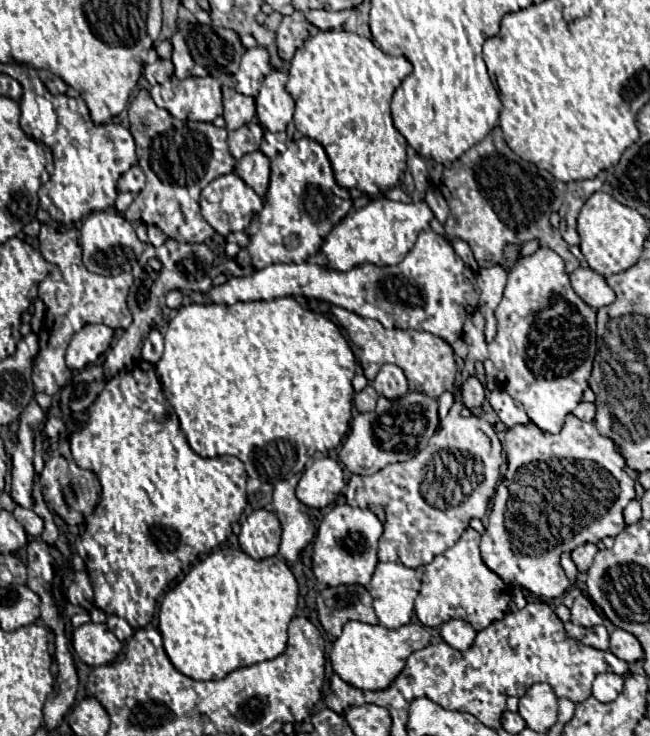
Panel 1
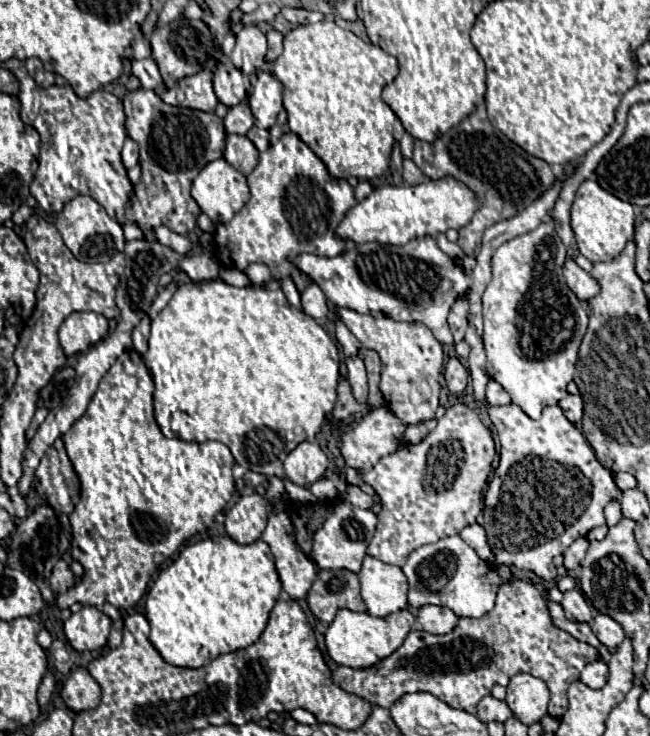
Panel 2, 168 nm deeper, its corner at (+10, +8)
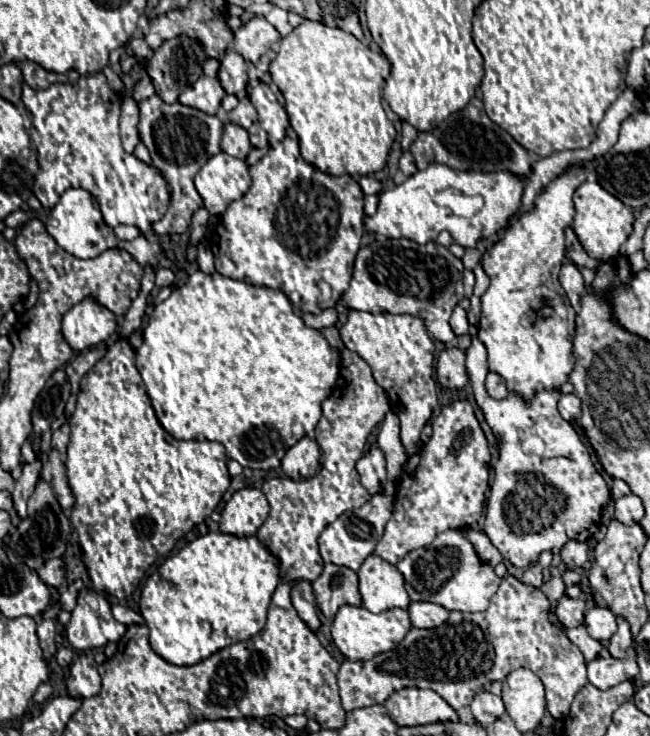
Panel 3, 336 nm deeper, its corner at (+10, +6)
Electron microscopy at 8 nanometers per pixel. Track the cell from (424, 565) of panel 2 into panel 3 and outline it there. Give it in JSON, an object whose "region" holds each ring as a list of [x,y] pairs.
{"region":[[[461,529],[445,531],[437,535],[431,545],[409,551],[395,567],[405,577],[405,589],[411,601],[431,601],[449,611],[485,611],[489,607],[489,599],[495,595],[501,583],[493,567],[477,557],[473,545]]]}

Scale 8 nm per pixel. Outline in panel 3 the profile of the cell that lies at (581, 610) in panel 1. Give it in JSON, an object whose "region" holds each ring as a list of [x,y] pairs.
{"region":[[[563,597],[557,603],[557,617],[559,617],[559,623],[567,629],[579,627],[583,623],[583,617],[585,617],[585,603],[581,599]]]}

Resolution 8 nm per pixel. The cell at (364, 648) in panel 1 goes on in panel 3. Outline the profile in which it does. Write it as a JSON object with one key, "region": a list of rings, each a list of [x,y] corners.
{"region":[[[343,605],[335,619],[333,619],[333,627],[331,627],[331,635],[333,641],[337,645],[337,649],[351,661],[365,661],[371,659],[377,653],[383,651],[391,651],[395,649],[403,637],[407,635],[407,631],[411,629],[411,621],[409,621],[409,613],[405,609],[389,609],[383,613],[371,613],[365,607],[353,607],[353,605]]]}

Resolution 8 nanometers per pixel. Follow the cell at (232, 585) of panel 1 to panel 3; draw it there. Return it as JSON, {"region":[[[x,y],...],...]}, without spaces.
{"region":[[[207,533],[197,537],[179,553],[169,555],[163,565],[149,575],[141,589],[139,611],[149,627],[149,643],[153,651],[173,665],[195,665],[227,645],[251,639],[267,621],[267,607],[277,583],[277,559],[257,537],[235,537],[227,533]]]}

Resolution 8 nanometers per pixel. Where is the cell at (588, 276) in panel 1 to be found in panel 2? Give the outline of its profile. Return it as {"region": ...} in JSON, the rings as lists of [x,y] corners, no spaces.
{"region":[[[567,259],[567,261],[565,261],[565,265],[563,265],[563,277],[565,277],[569,289],[571,289],[581,301],[587,301],[587,299],[595,297],[595,295],[601,291],[599,283],[597,283],[587,271],[583,271],[573,259]]]}

